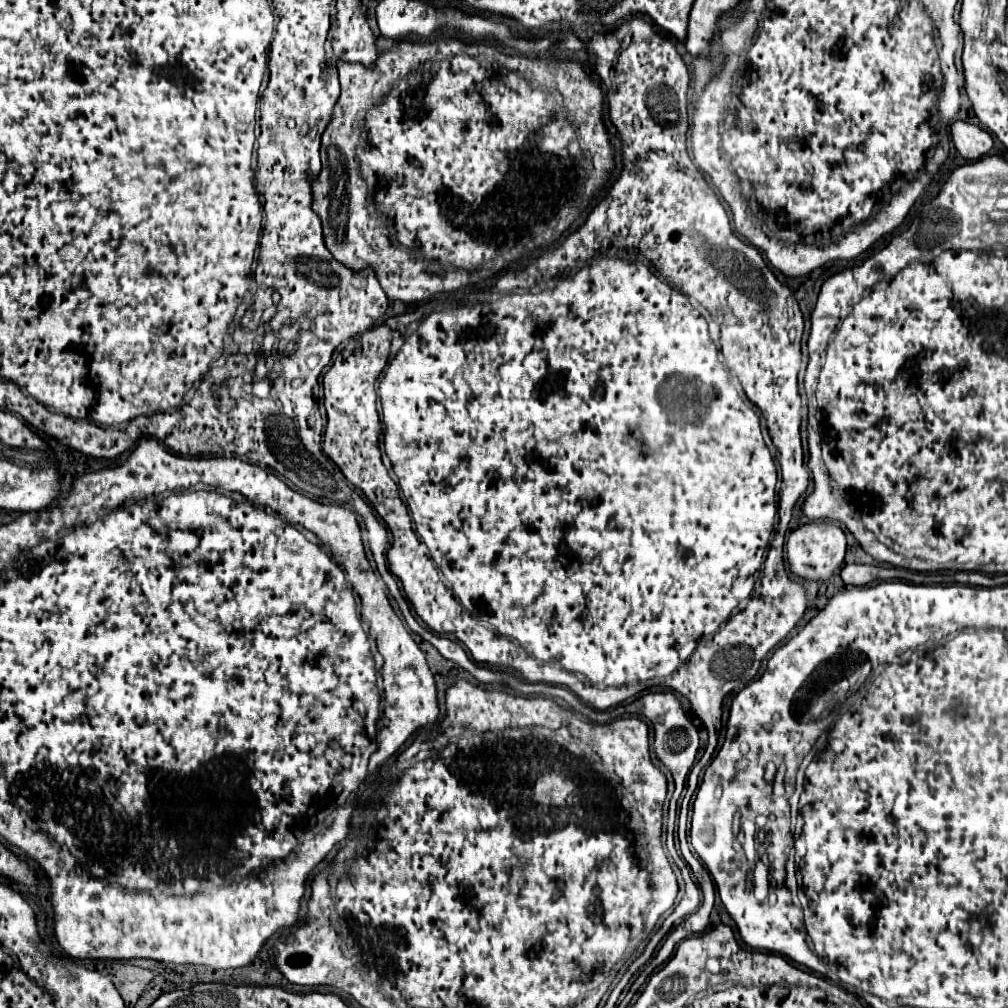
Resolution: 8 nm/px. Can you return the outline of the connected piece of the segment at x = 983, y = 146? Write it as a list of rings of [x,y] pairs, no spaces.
[[[956,121],[950,127],[952,131],[952,141],[956,151],[966,159],[966,161],[978,161],[984,155],[990,153],[994,139],[988,131],[970,125],[968,121]]]

